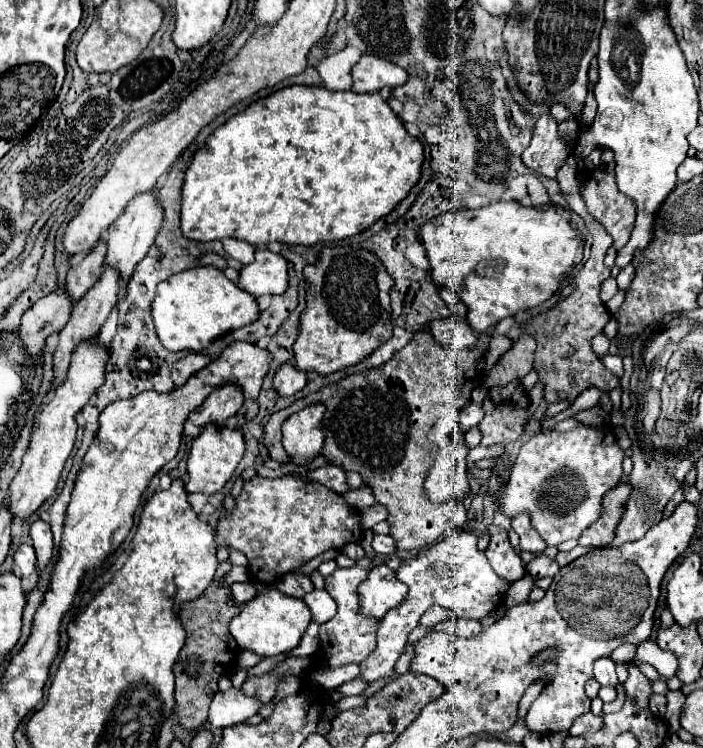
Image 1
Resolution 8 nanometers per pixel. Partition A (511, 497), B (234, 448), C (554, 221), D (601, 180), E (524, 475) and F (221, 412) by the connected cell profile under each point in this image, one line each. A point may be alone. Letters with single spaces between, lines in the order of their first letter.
A E
B
C
D
F

